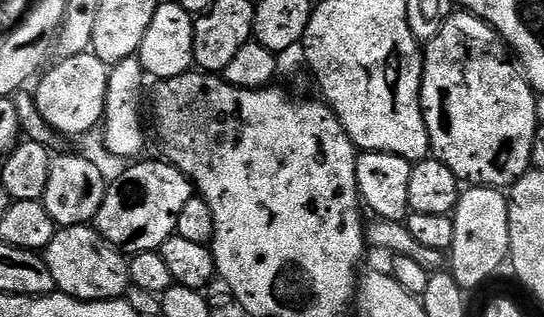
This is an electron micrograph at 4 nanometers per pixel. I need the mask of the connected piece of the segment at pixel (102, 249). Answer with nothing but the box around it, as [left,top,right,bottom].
[43,224,131,300]

